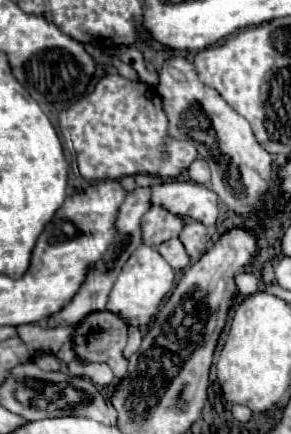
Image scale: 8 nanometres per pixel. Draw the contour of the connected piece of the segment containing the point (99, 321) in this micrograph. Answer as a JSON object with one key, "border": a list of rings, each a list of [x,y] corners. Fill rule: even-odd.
{"border":[[[112,312],[86,316],[74,334],[74,350],[84,362],[106,362],[116,378],[126,376],[128,360],[122,356],[126,346],[126,322]]]}

